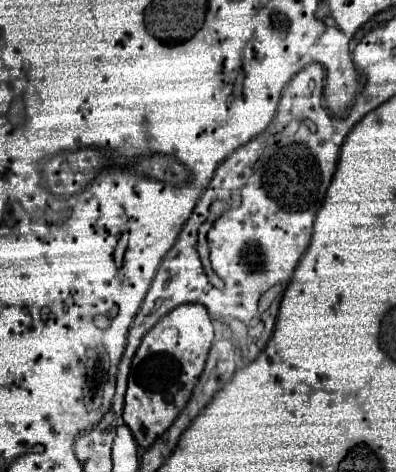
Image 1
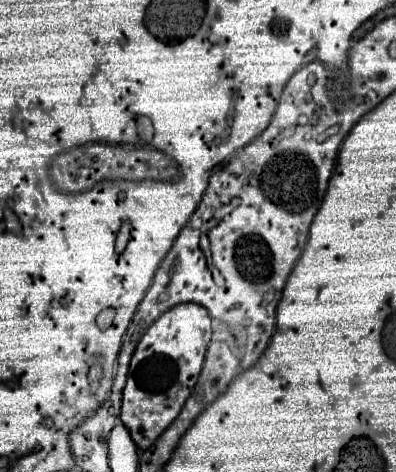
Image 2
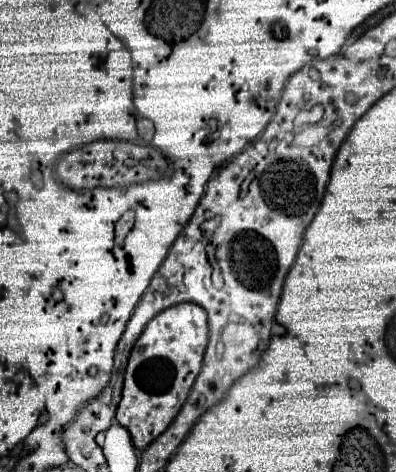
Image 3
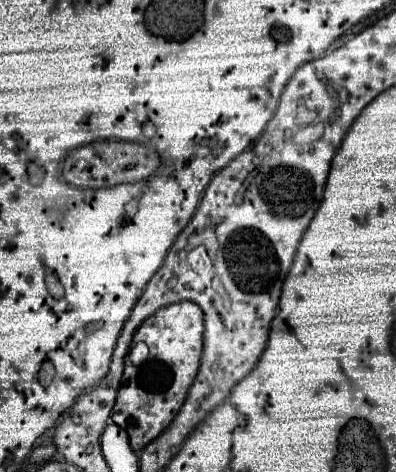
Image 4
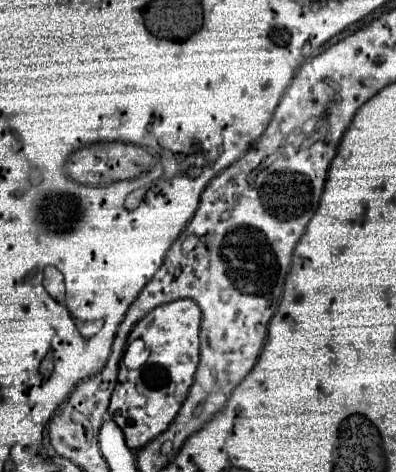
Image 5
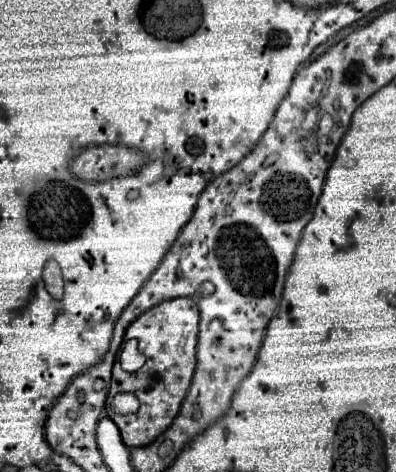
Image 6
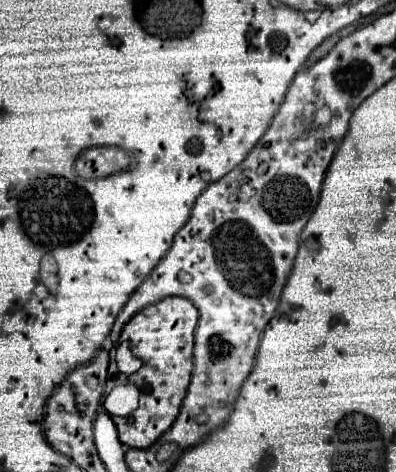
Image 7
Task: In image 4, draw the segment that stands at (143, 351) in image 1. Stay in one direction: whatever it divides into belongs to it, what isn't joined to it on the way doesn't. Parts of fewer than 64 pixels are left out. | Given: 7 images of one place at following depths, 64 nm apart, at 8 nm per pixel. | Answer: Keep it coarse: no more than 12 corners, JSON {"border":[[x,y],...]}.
{"border":[[160,308],[134,334],[112,420],[142,450],[178,414],[200,366],[204,314]]}

